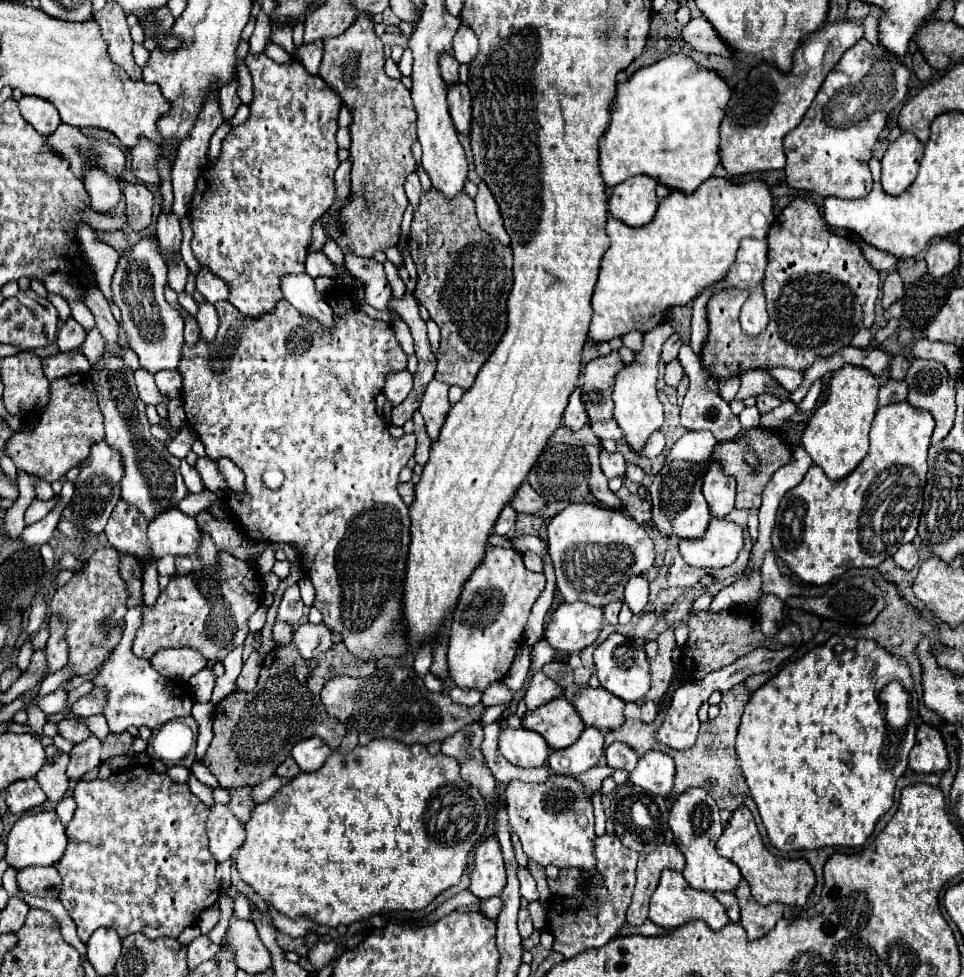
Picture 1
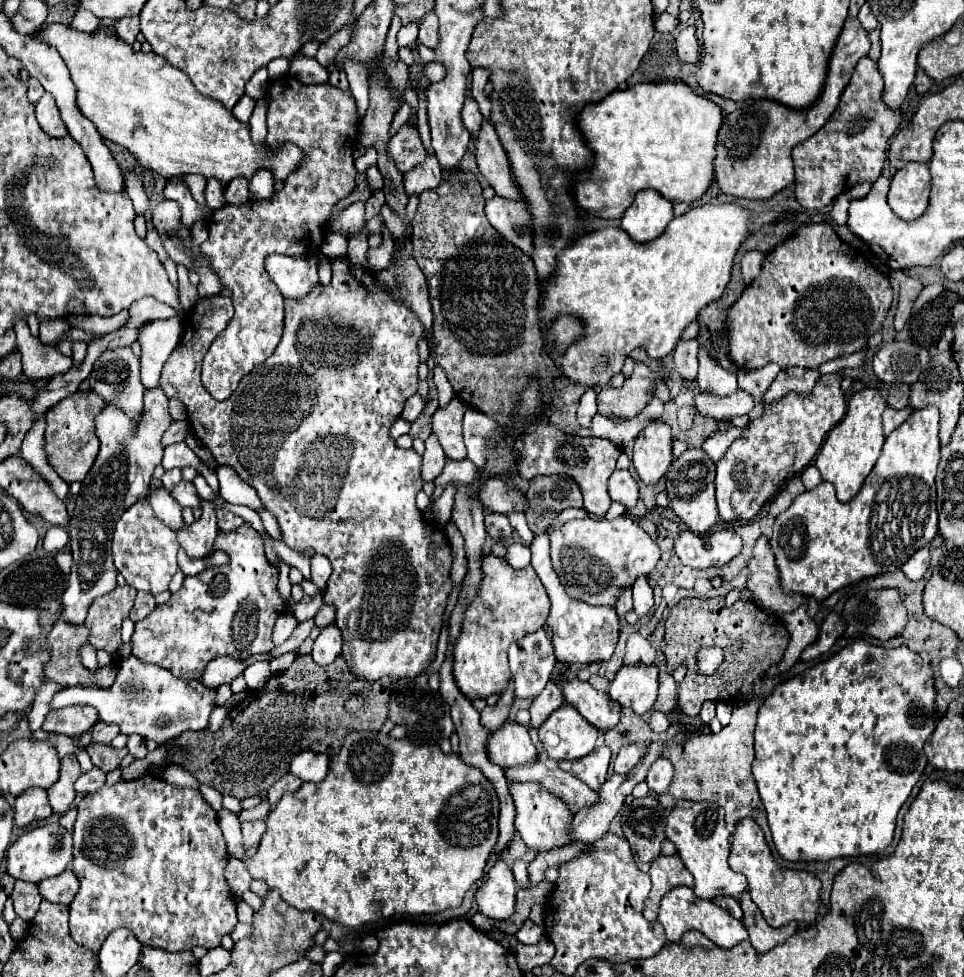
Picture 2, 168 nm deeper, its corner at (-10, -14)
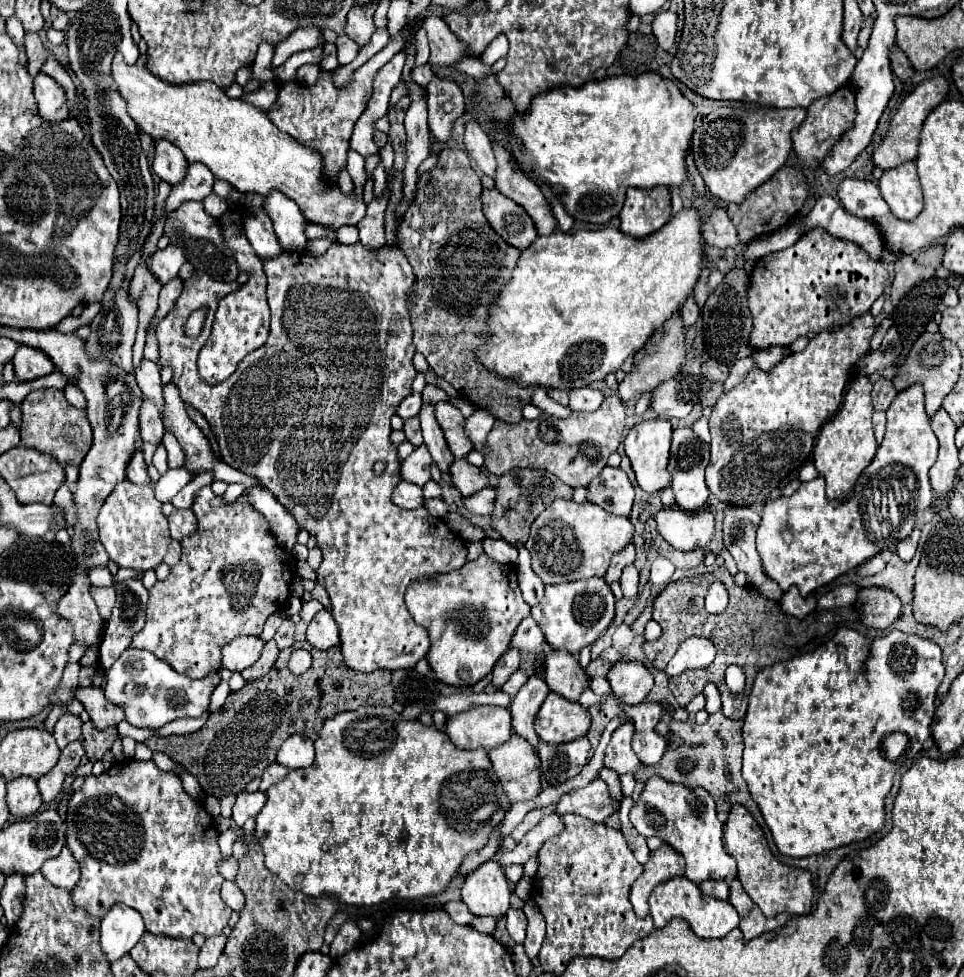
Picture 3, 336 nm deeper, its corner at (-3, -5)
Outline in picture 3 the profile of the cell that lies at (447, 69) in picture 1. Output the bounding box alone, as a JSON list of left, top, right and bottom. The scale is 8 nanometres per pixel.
[465,122,497,176]

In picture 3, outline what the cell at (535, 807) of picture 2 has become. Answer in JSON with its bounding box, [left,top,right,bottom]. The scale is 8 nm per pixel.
[489,732,539,802]

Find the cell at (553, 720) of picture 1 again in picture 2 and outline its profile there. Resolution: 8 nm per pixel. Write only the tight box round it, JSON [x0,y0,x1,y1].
[538,703,598,761]

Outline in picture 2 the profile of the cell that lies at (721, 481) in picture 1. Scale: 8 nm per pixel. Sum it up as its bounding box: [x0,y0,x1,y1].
[716,373,846,521]

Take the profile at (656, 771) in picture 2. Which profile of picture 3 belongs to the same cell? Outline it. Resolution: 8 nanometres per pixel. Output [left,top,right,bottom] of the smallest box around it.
[625,702,668,764]

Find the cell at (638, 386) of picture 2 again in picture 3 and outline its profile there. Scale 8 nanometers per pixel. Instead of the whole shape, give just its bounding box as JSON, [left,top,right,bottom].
[619,310,687,402]

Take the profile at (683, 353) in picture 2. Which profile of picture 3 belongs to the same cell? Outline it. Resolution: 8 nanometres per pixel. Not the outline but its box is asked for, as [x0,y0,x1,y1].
[681,292,699,328]

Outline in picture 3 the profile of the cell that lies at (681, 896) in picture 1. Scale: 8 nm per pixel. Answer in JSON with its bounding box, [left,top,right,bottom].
[649,876,739,938]

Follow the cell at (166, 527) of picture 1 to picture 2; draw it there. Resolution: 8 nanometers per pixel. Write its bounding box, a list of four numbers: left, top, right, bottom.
[148,481,186,531]

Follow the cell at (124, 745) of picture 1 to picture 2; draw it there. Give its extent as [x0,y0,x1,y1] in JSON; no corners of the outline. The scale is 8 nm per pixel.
[86,743,128,773]

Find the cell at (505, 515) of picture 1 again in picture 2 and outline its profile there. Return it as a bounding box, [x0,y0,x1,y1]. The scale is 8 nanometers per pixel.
[486,513,512,543]

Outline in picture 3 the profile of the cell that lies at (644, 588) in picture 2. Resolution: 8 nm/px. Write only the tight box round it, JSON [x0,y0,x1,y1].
[621,564,639,598]

